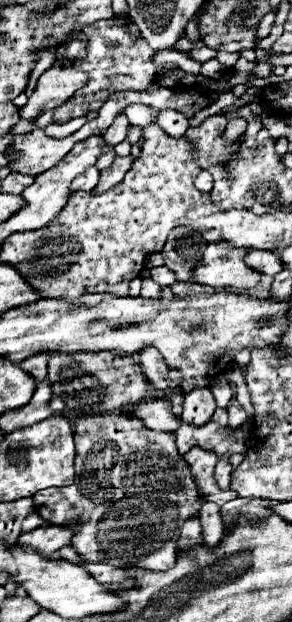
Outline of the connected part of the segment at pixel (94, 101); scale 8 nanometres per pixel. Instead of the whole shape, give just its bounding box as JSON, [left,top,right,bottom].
[54,16,162,124]

